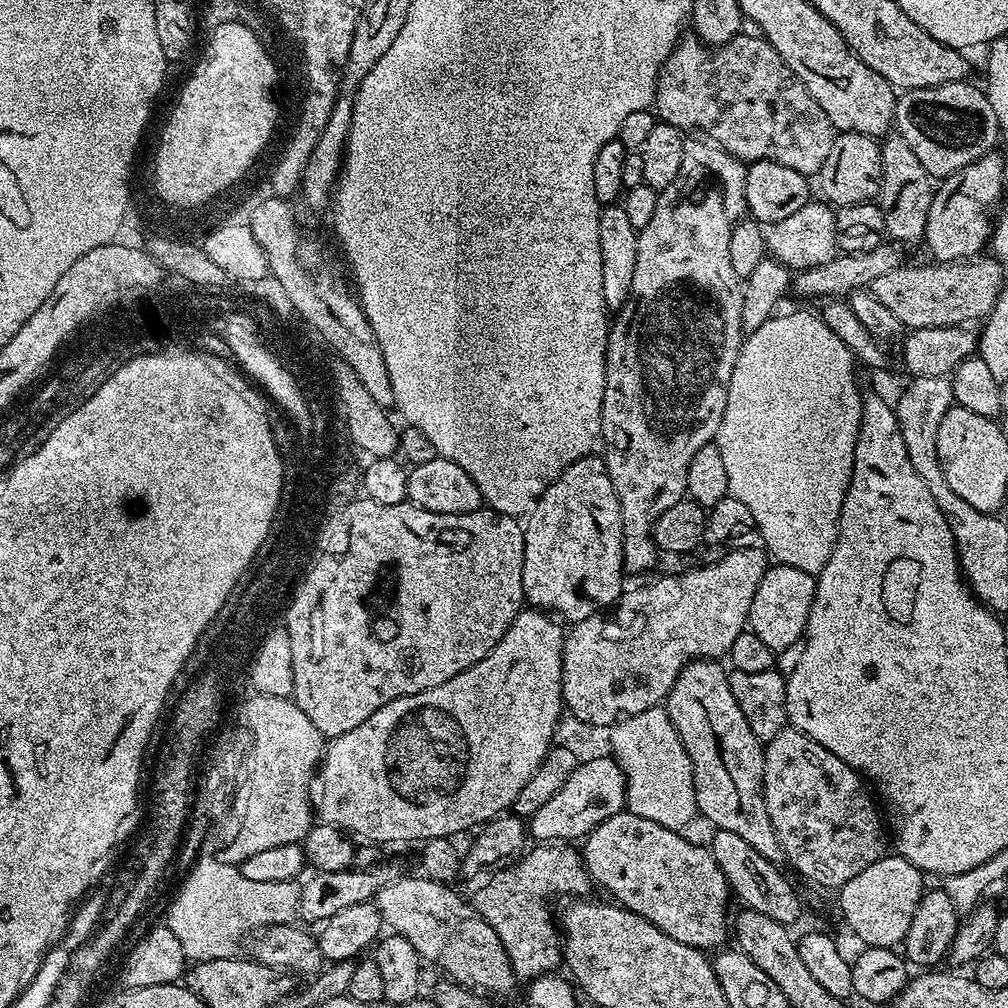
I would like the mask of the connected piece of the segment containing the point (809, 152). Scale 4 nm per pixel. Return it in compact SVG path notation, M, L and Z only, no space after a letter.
M692 34L685 35L683 38L677 40L675 48L673 48L672 53L666 58L666 62L660 67L660 72L656 75L655 115L663 123L681 130L697 128L700 131L697 133L703 134L707 139L713 140L715 144L722 146L722 150L726 150L738 160L745 162L769 160L770 162L778 162L782 166L790 166L790 170L798 170L809 178L815 177L822 170L822 162L826 162L826 154L830 154L830 146L834 142L837 133L833 129L830 118L826 118L826 110L822 110L822 106L818 106L818 102L814 102L810 90L806 90L806 86L800 81L798 74L794 74L794 70L790 70L790 66L786 66L786 62L782 62L782 58L774 50L774 46L770 46L763 35L755 35L738 35L730 42L719 45L715 50Z

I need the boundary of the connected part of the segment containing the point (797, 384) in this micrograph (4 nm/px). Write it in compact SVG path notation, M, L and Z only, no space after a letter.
M788 312L777 314L767 320L758 330L747 333L746 339L740 345L738 362L734 366L734 374L728 383L728 401L726 414L722 414L722 422L718 426L718 434L714 443L718 446L718 454L722 454L722 462L726 466L726 482L728 495L738 498L754 514L754 522L758 522L760 544L766 549L767 555L775 563L794 566L794 570L806 570L817 577L820 571L830 562L830 554L836 545L836 533L840 522L842 502L846 498L846 490L850 486L852 467L854 466L854 446L860 429L862 418L862 391L856 385L856 368L854 357L842 338L826 326L819 315L811 316L808 312Z

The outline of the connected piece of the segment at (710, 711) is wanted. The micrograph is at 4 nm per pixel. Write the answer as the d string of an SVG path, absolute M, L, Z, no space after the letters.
M712 658L686 665L670 690L666 709L693 764L697 813L704 815L713 829L738 834L762 858L783 865L784 851L766 814L764 744L752 733L742 710L738 710L738 702L734 702L734 694L730 694L725 665Z

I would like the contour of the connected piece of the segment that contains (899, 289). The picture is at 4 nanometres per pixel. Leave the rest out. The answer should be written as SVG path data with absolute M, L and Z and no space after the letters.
M991 255L966 260L947 262L927 262L917 268L901 266L874 278L870 290L898 318L898 322L908 330L918 328L941 328L942 326L968 326L977 320L983 322L994 310L998 294L1006 286L1005 265Z

